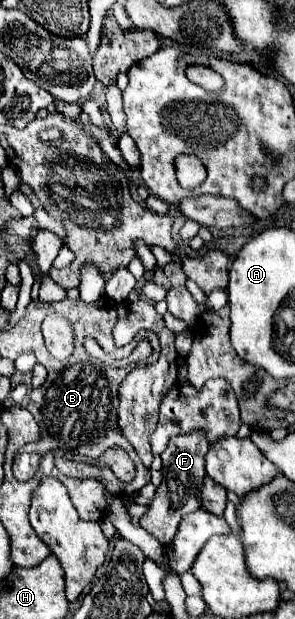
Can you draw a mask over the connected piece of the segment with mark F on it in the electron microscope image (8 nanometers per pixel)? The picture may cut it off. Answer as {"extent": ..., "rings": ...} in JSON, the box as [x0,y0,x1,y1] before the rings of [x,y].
{"extent":[141,431,209,545],"rings":[[[193,431],[187,435],[175,435],[169,439],[167,449],[161,453],[163,459],[163,481],[153,497],[153,501],[149,503],[149,509],[145,511],[145,515],[141,517],[141,527],[153,535],[157,535],[157,539],[163,545],[169,545],[169,541],[173,539],[179,521],[183,519],[183,515],[189,515],[193,511],[197,511],[201,507],[199,501],[199,485],[205,477],[205,453],[209,451],[209,441],[207,435],[201,431]]]}

